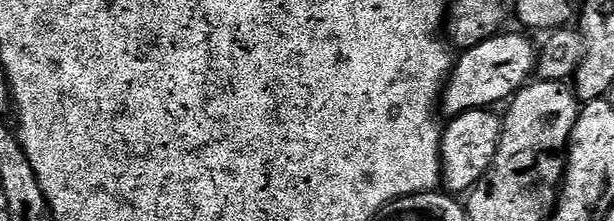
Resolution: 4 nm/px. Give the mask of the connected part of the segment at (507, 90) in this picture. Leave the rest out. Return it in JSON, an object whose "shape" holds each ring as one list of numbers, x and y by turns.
{"shape":[[500,33,466,48,454,60,451,74,441,92,441,111,454,117,466,111,491,109,494,103,506,104,532,78,536,70,537,47,523,35]]}

